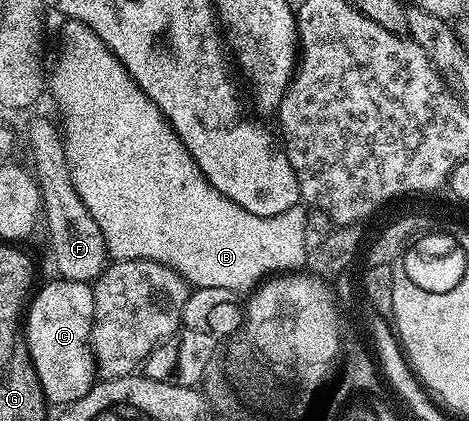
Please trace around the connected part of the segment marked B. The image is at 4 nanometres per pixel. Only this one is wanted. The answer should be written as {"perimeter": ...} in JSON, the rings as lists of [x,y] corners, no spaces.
{"perimeter":[[[70,20],[67,25],[62,32],[62,49],[54,73],[48,76],[48,88],[54,91],[62,115],[72,186],[76,186],[76,194],[88,206],[92,218],[96,218],[109,255],[114,260],[155,260],[176,269],[194,288],[227,288],[239,294],[245,293],[245,288],[253,289],[271,274],[301,269],[308,253],[307,209],[299,206],[284,210],[279,216],[257,216],[220,194],[206,180],[200,166],[196,166],[192,154],[188,154],[162,111],[140,90],[116,54],[104,46],[88,25],[79,20]]]}

